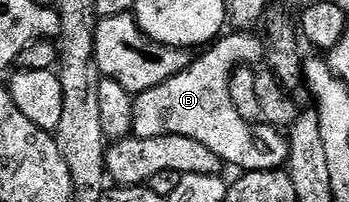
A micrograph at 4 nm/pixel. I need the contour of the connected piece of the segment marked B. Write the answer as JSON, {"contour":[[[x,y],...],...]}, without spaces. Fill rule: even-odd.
{"contour":[[[242,30],[233,34],[235,36],[226,34],[215,40],[201,53],[199,60],[198,57],[191,59],[188,67],[168,78],[168,82],[137,93],[133,97],[132,132],[140,140],[157,136],[192,138],[227,165],[235,164],[246,172],[270,172],[289,161],[290,146],[277,127],[265,122],[250,123],[238,116],[229,97],[229,80],[233,70],[261,61],[262,44],[254,34]]]}

